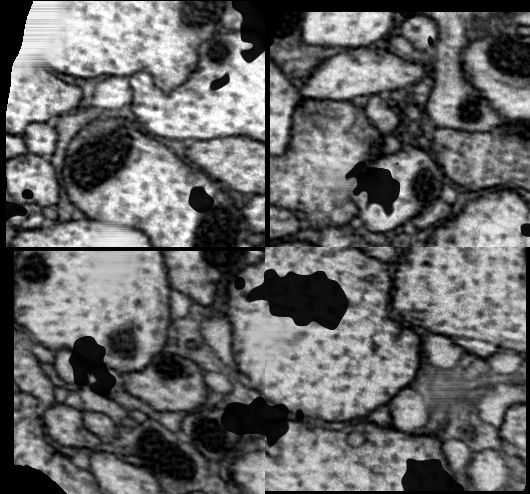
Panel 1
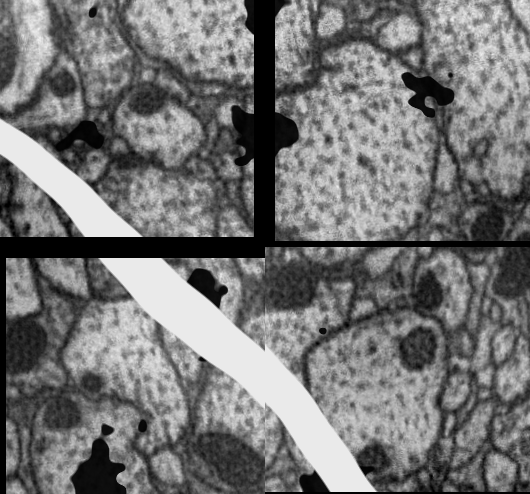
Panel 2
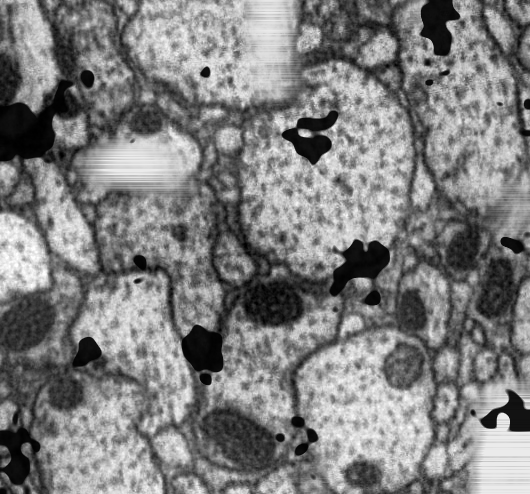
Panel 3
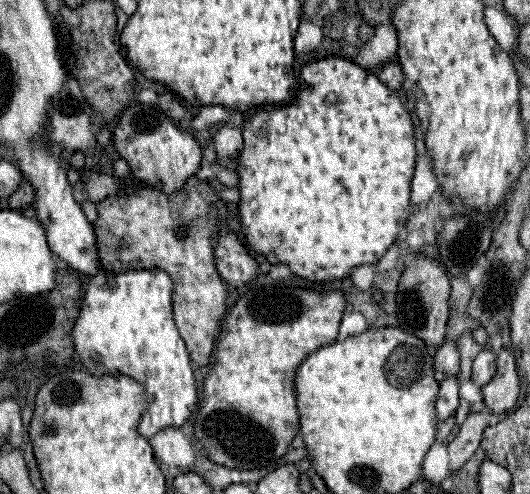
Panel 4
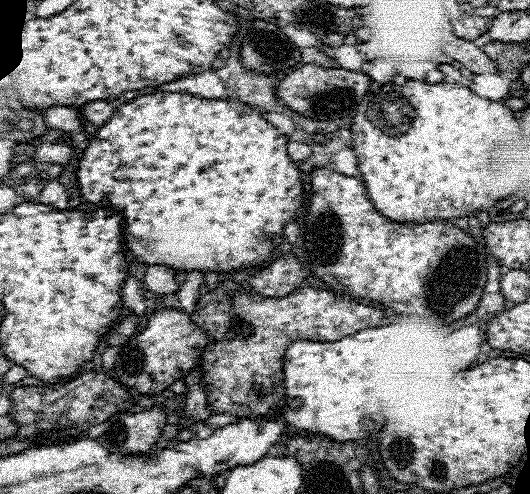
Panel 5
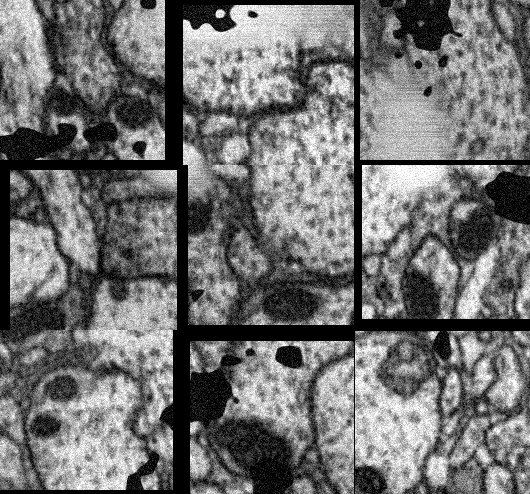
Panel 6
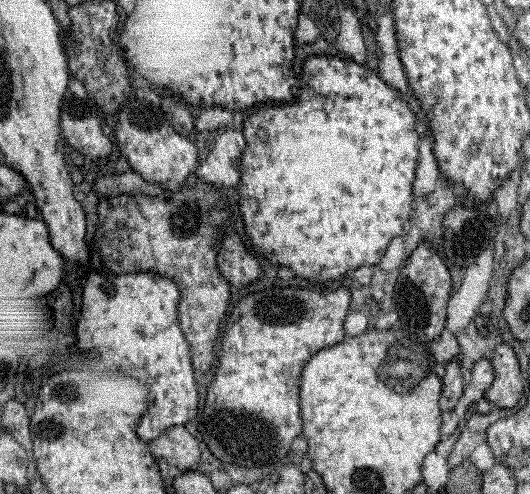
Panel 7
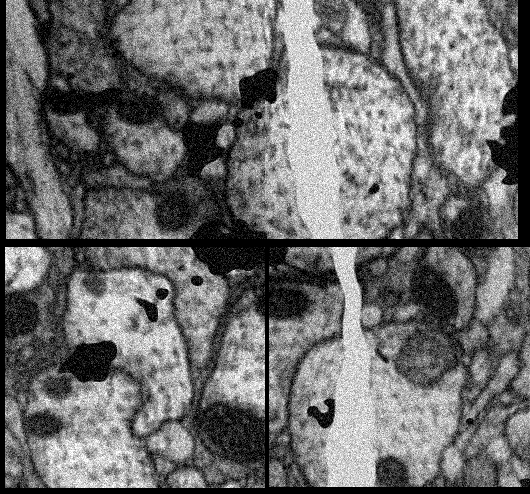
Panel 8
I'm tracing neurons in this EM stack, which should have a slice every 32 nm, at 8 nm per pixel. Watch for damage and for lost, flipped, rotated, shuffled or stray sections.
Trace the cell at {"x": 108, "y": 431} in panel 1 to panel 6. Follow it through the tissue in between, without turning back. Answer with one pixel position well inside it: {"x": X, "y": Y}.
{"x": 484, "y": 376}

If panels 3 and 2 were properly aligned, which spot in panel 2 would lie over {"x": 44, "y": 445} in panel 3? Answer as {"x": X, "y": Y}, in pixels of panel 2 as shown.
{"x": 43, "y": 463}

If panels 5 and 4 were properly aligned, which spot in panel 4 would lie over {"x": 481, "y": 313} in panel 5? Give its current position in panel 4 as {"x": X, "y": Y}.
{"x": 209, "y": 466}

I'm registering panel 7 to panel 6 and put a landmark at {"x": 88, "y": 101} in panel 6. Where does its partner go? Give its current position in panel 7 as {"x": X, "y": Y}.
{"x": 101, "y": 106}

